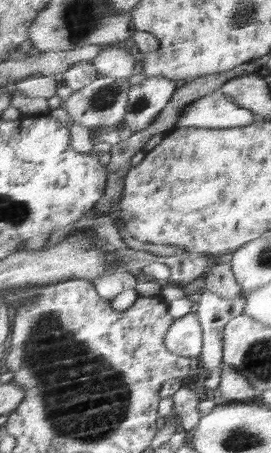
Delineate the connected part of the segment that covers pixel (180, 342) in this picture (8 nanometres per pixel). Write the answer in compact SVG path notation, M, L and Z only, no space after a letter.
M198 313L176 319L166 339L168 349L183 357L199 358L204 352L204 326Z

